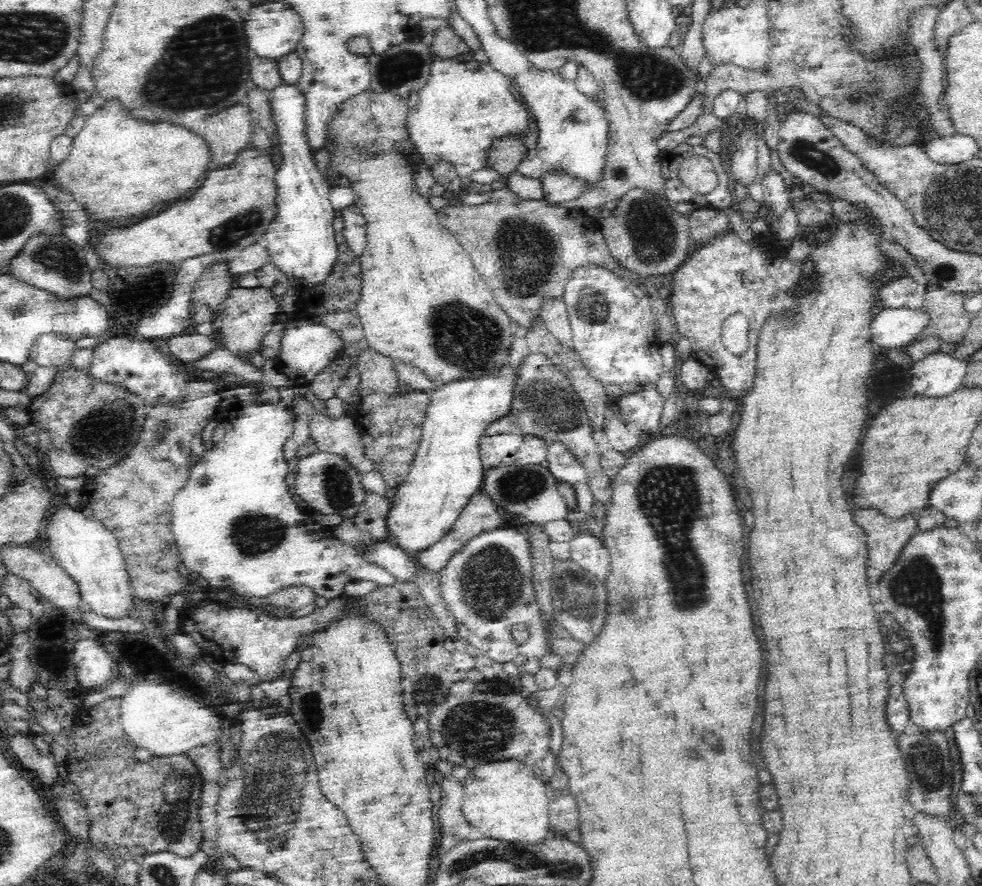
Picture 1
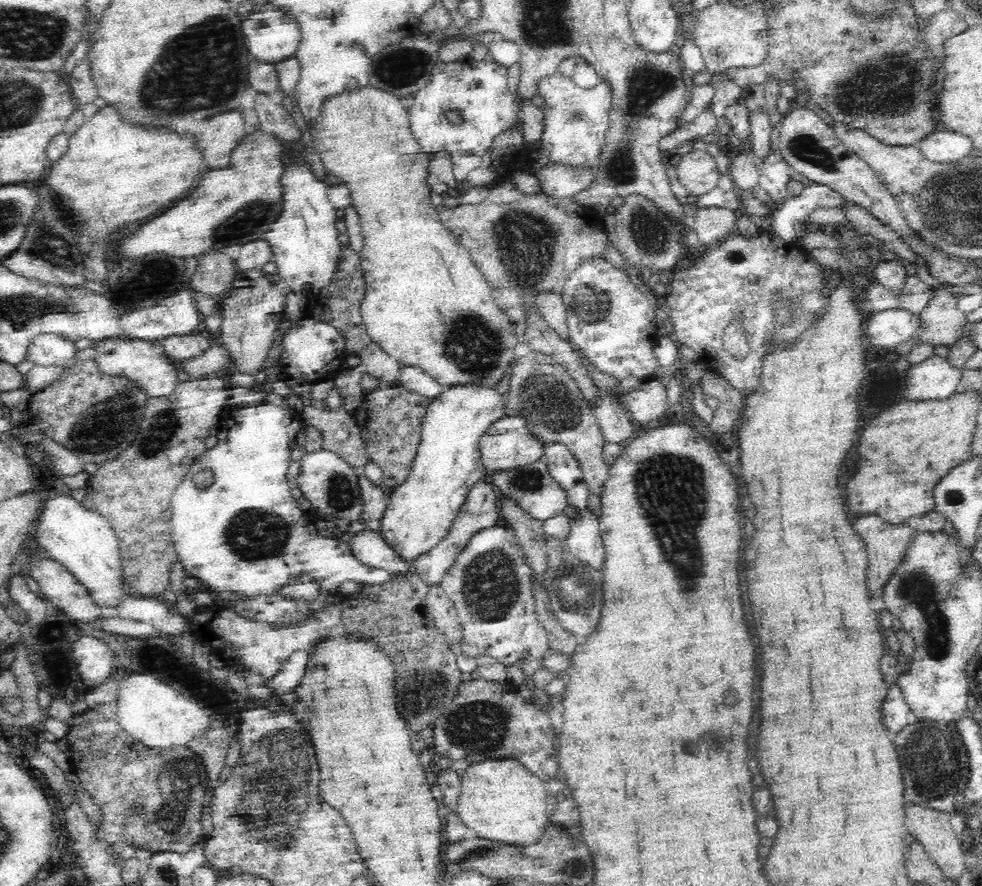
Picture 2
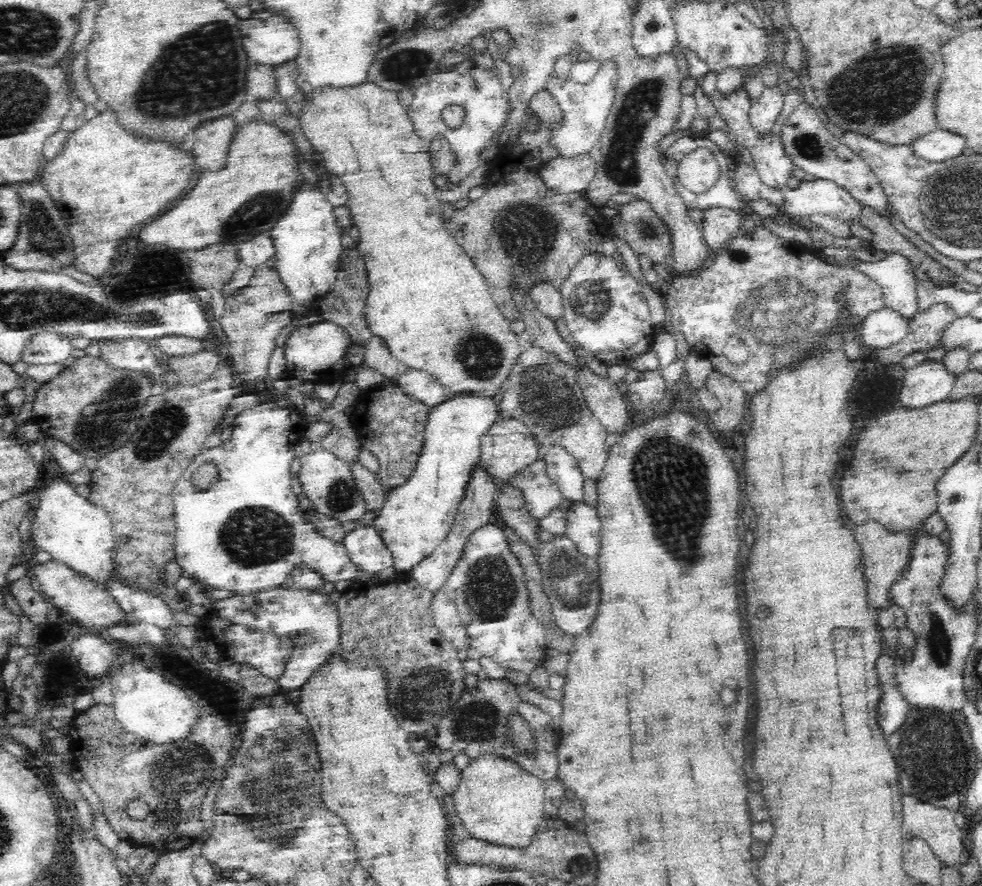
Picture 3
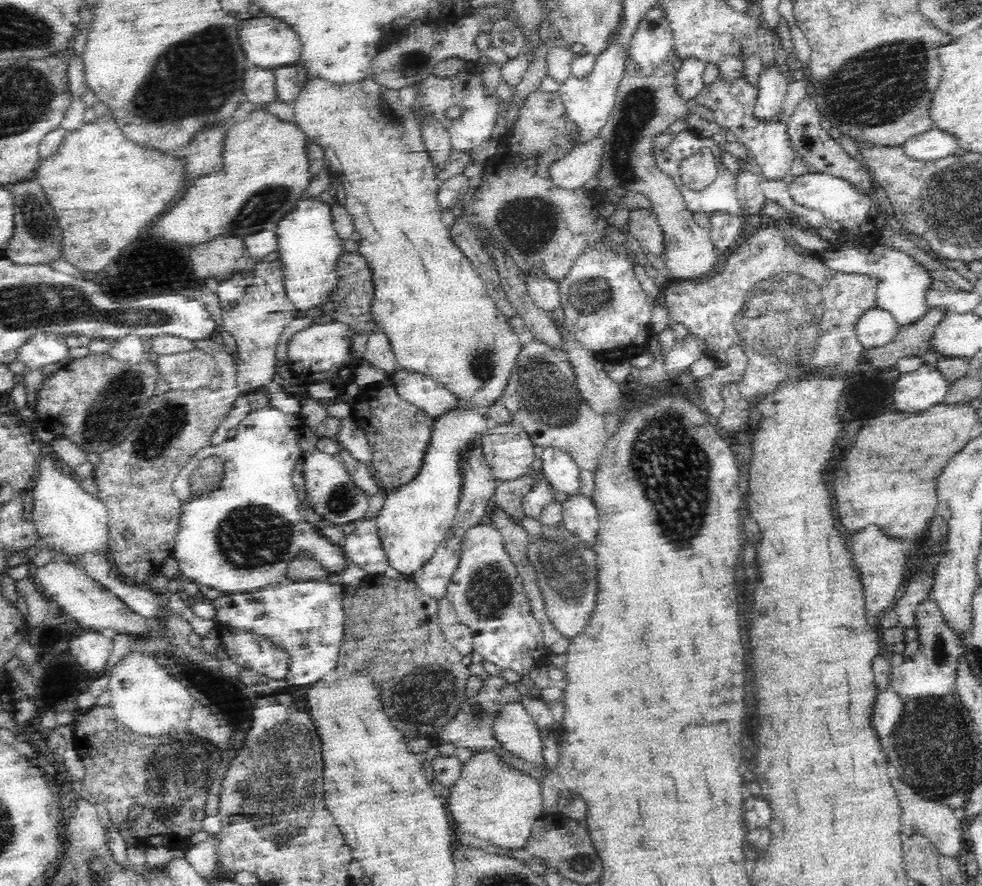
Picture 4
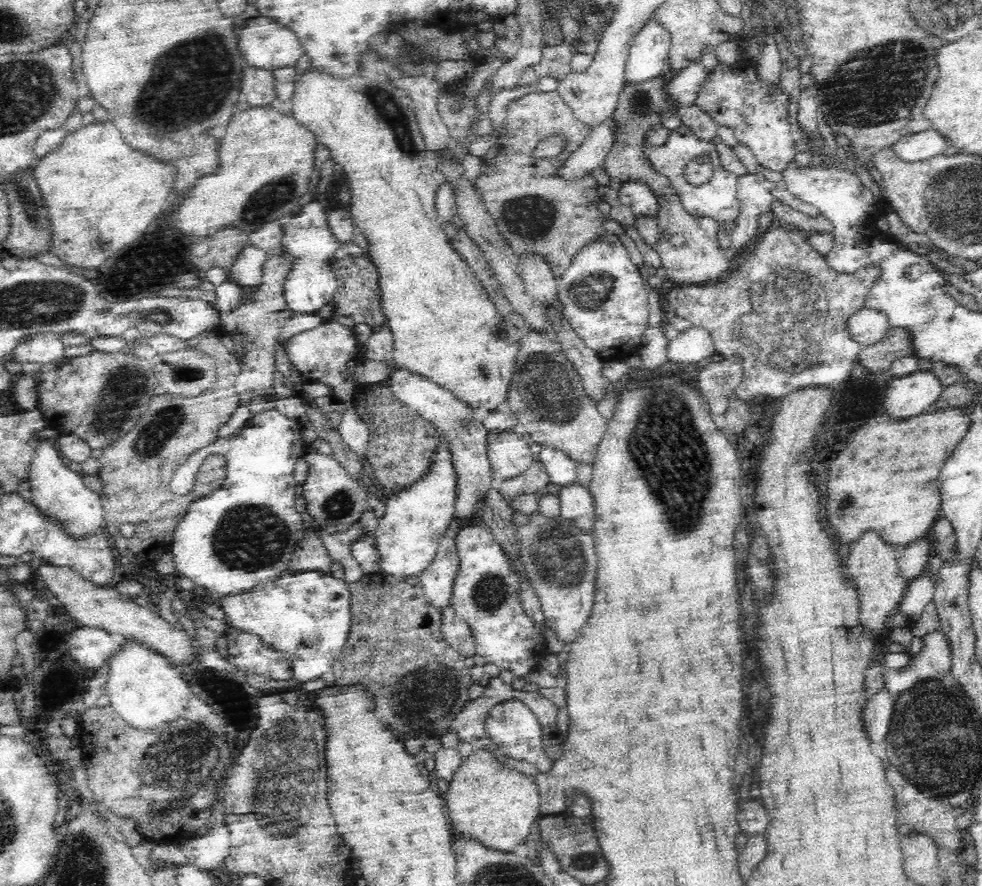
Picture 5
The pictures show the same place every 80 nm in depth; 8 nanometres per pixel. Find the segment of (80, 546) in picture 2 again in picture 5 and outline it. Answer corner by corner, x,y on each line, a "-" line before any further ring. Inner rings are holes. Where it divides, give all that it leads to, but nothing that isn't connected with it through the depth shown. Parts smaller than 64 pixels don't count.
50,437
40,438
36,450
33,450
32,460
28,465
27,482
31,488
31,502
36,508
60,522
66,522
68,534
74,538
88,538
90,534
96,534
98,530
105,529
104,507
101,496
93,492
84,484
82,476
74,470
70,470
62,458
56,439

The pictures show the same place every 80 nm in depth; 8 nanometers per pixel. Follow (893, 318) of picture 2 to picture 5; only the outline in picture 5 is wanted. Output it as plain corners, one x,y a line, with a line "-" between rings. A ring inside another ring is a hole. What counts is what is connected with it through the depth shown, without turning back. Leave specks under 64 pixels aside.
862,308
855,310
847,318
847,333
854,342
867,345
880,340
890,330
887,318
881,312

